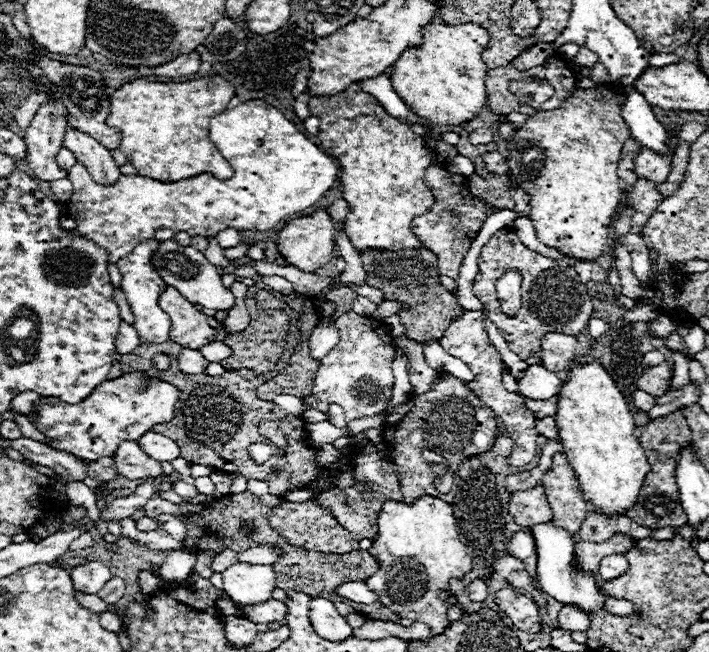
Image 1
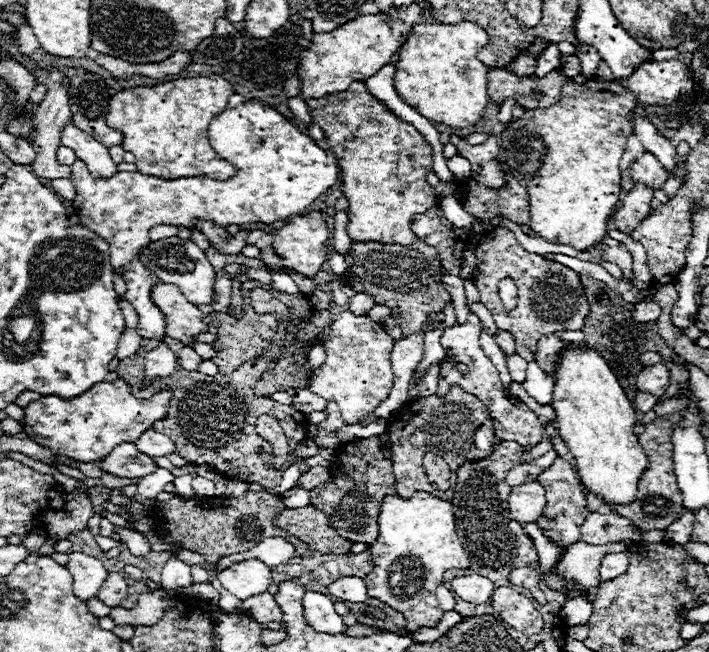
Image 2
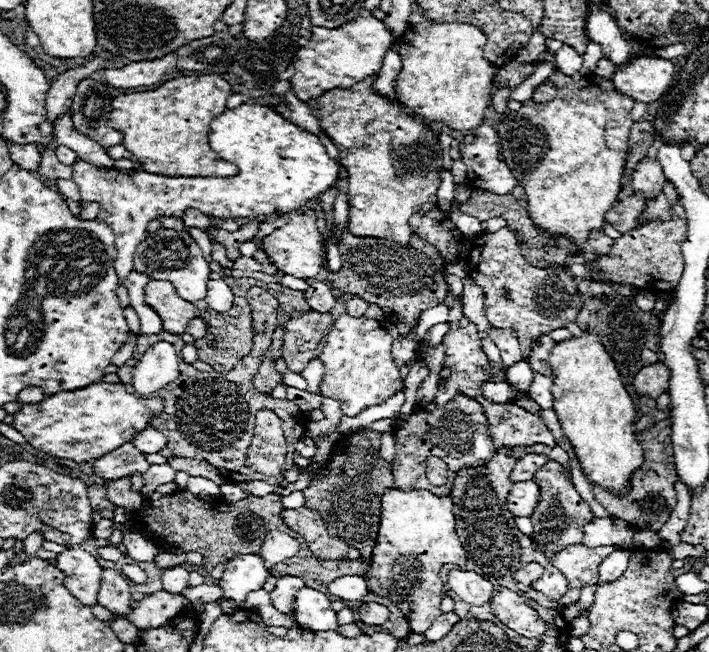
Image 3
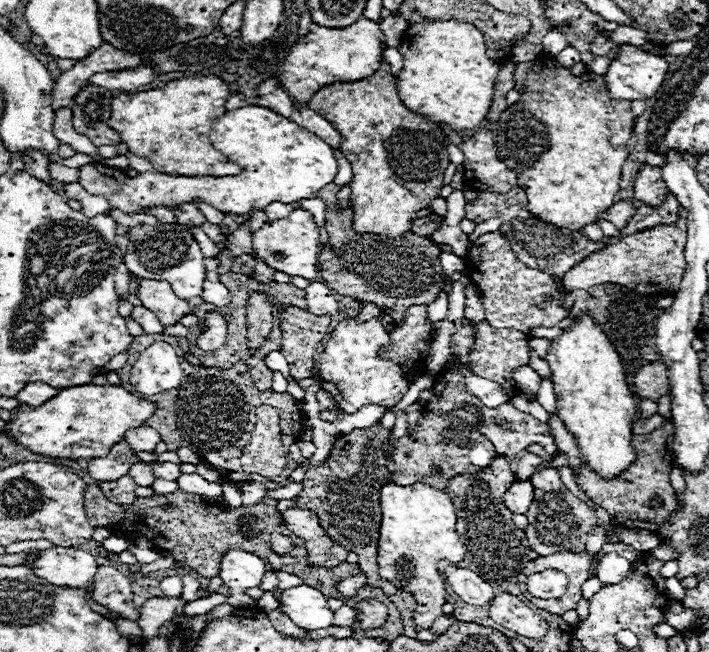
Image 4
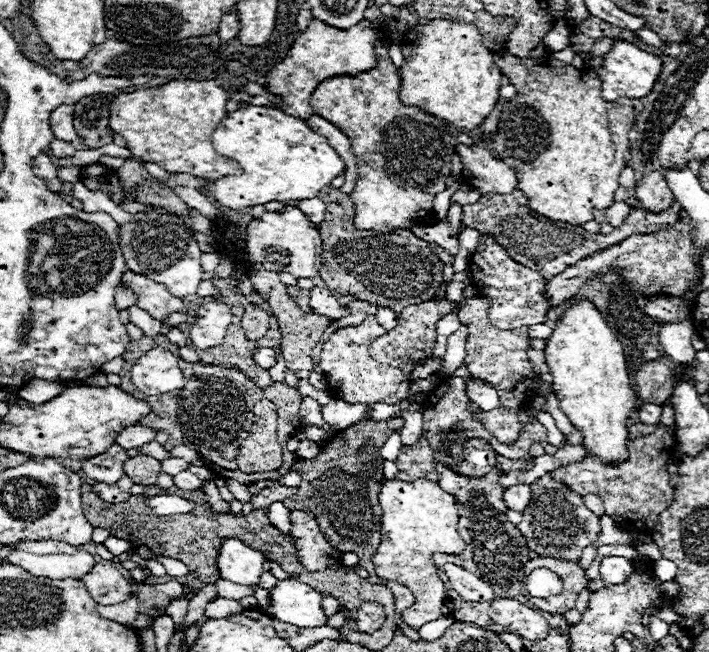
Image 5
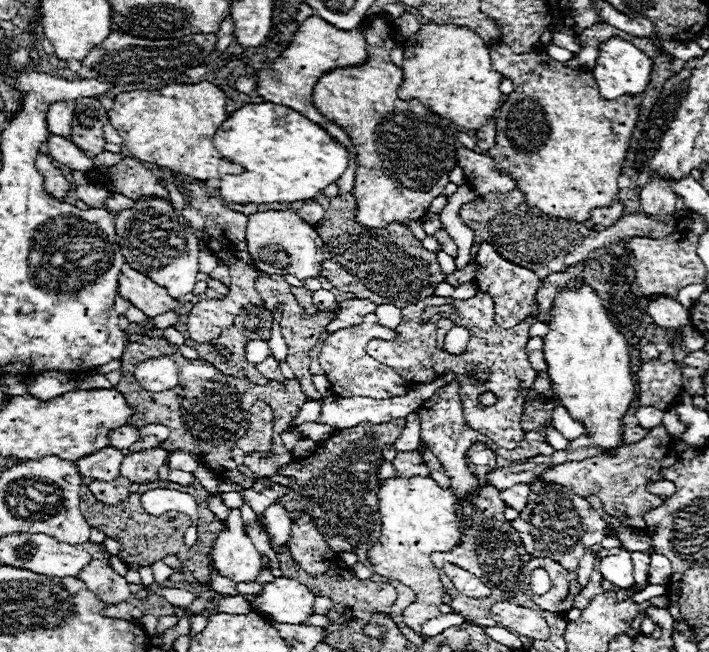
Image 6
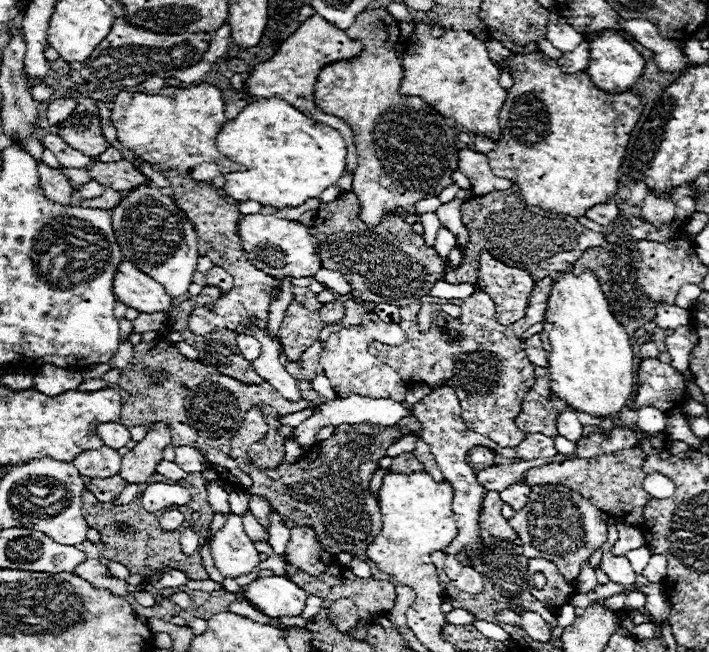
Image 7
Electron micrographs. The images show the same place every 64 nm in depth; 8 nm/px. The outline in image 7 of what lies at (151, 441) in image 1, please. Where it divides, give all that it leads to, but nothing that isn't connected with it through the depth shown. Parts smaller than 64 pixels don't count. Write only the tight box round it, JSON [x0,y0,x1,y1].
[98,422,130,450]

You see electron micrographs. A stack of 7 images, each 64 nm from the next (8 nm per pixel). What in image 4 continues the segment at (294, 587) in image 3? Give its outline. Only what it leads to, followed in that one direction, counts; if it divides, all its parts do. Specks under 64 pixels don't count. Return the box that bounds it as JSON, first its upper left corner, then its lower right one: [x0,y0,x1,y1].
[276,570,302,592]

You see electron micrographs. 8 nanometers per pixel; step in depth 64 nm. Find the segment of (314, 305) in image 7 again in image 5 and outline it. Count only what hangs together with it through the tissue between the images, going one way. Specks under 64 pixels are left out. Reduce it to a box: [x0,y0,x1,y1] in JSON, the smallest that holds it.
[288,286,312,312]

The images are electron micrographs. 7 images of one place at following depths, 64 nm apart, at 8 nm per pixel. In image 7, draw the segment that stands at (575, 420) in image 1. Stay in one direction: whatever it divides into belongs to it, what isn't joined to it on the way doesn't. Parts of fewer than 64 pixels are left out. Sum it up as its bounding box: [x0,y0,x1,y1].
[544,270,636,416]

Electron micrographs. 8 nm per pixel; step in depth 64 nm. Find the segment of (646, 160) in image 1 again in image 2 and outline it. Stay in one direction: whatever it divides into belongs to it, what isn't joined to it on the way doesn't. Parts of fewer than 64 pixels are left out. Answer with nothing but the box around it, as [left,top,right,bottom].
[630,152,668,190]

